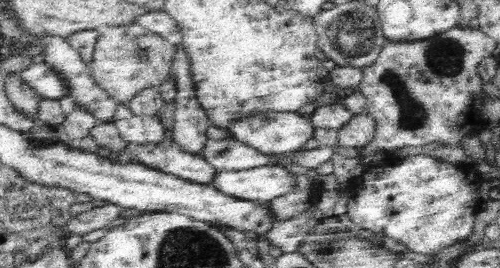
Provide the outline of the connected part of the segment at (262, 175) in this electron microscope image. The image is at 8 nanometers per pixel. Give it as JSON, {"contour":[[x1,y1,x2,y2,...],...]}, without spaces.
{"contour":[[282,165,258,166,238,172,220,171,213,180,213,185,224,194,262,203,290,193,296,183,296,174]]}

